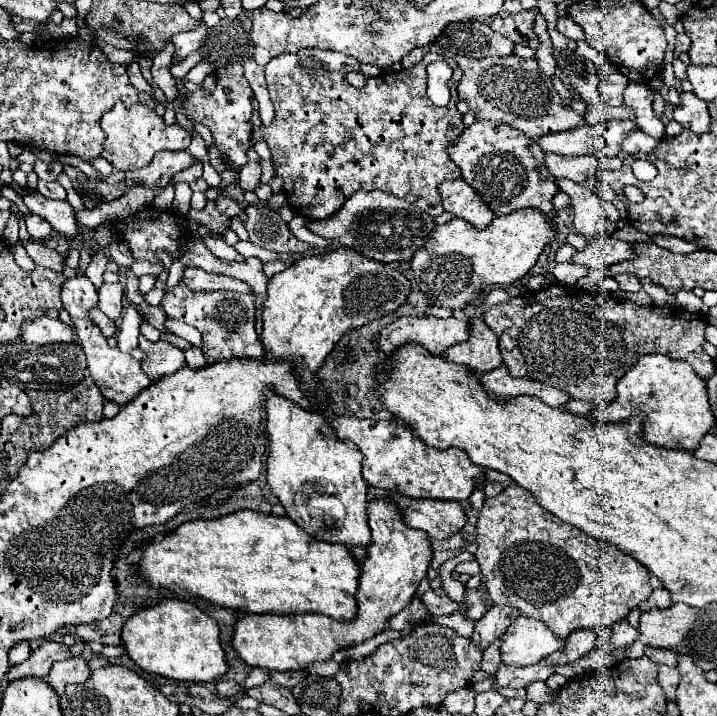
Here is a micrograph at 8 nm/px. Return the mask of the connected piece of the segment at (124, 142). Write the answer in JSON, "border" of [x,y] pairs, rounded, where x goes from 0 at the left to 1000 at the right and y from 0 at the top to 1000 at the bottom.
{"border":[[[162,145],[156,154],[145,156],[145,162],[139,165],[139,176],[148,184],[148,196],[145,196],[145,209],[142,209],[142,221],[148,221],[159,237],[192,237],[198,232],[206,232],[209,223],[215,221],[218,212],[226,209],[259,209],[265,201],[265,184],[251,179],[248,173],[243,176],[232,176],[226,162],[220,162],[218,156],[206,154],[201,145],[187,145],[176,154],[173,145]]]}

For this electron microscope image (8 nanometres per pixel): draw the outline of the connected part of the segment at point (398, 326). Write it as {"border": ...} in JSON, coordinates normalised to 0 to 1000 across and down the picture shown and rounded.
{"border":[[[561,441],[530,461],[524,475],[536,494],[547,494],[566,478],[583,478],[600,492],[616,497],[633,480],[656,472],[656,444],[605,444],[605,441]]]}

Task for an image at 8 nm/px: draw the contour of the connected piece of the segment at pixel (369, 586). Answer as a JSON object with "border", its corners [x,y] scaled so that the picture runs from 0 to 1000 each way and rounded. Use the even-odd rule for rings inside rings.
{"border":[[[522,696],[513,701],[513,735],[519,740],[519,760],[505,785],[502,821],[497,830],[499,860],[488,869],[460,866],[449,858],[343,858],[326,874],[326,888],[321,902],[329,916],[346,930],[371,933],[371,936],[424,936],[441,922],[460,922],[463,913],[474,905],[502,899],[527,883],[538,880],[541,863],[563,852],[575,832],[580,830],[583,816],[594,807],[603,765],[600,751],[589,740],[577,740],[561,729],[561,712],[547,701],[547,696]],[[524,754],[536,754],[524,763]]]}

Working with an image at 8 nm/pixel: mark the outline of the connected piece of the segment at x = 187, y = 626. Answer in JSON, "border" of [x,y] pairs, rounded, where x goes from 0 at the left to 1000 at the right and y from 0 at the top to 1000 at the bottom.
{"border":[[[232,838],[187,855],[170,877],[170,899],[179,916],[201,936],[248,953],[296,953],[312,944],[318,925],[307,902],[304,872],[257,838]]]}

